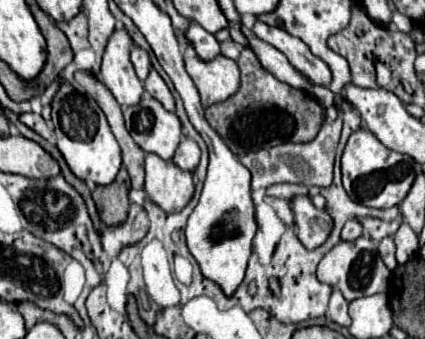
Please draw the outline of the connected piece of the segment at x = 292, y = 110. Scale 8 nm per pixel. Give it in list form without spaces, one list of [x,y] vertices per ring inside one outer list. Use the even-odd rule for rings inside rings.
[[[241,49],[237,65],[241,69],[239,91],[227,101],[205,109],[209,125],[219,133],[219,137],[235,155],[245,155],[251,149],[269,149],[287,141],[305,143],[317,135],[323,123],[323,109],[309,93],[273,77],[261,67],[257,55],[251,49]]]

